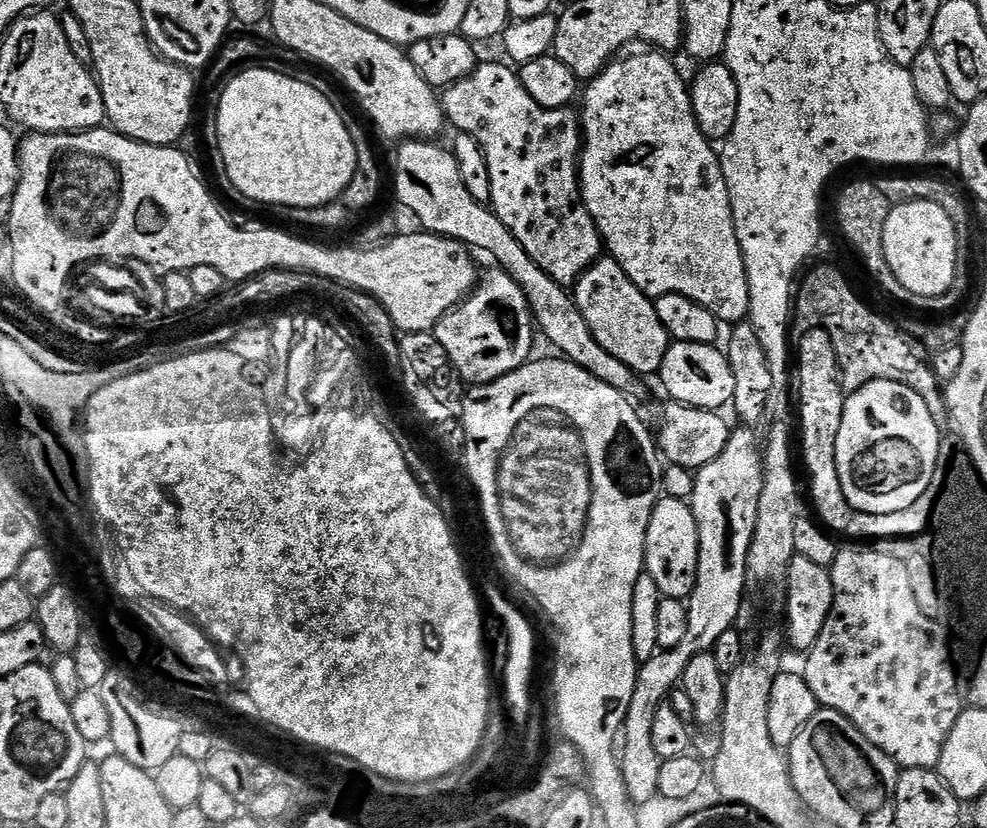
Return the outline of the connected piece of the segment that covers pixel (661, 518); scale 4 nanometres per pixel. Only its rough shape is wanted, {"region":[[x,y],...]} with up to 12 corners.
{"region":[[664,496],[644,566],[661,597],[695,590],[700,534],[691,503]]}

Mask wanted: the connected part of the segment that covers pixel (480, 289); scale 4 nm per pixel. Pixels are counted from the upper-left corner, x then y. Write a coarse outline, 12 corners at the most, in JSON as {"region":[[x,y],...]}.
{"region":[[483,273],[434,329],[456,373],[529,363],[534,321],[510,274]]}

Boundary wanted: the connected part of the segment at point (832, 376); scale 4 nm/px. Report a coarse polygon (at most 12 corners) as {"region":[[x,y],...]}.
{"region":[[832,336],[800,340],[800,418],[812,444],[836,452],[846,393]]}

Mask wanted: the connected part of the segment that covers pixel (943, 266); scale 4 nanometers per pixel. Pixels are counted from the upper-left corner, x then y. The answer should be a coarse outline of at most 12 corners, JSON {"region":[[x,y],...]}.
{"region":[[942,206],[889,207],[886,262],[910,294],[957,283],[956,227]]}

